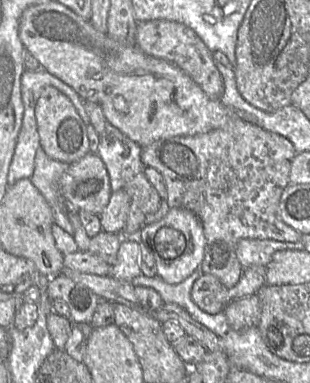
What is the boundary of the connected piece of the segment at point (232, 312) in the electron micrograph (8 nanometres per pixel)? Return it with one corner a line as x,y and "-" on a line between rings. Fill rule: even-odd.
256,294
248,295
229,303
224,309
229,326
235,331
257,327
261,305

